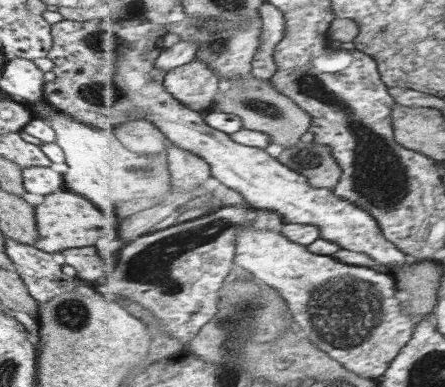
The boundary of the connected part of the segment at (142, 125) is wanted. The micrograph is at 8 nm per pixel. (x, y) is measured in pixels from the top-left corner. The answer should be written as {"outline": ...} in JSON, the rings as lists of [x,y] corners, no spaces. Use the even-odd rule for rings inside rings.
{"outline":[[[134,120],[117,126],[115,134],[130,151],[160,154],[167,149],[167,137],[151,121]]]}

